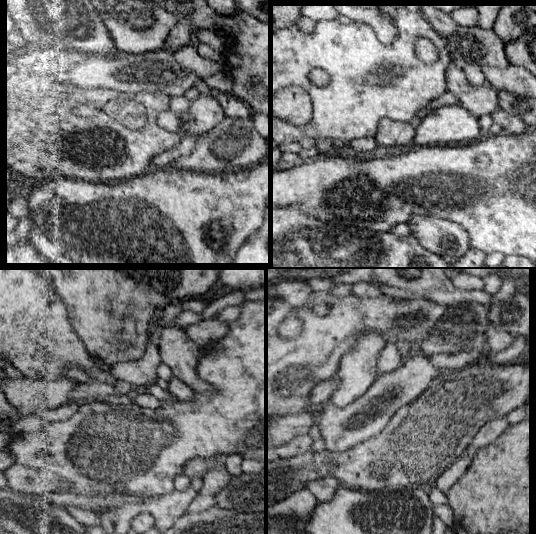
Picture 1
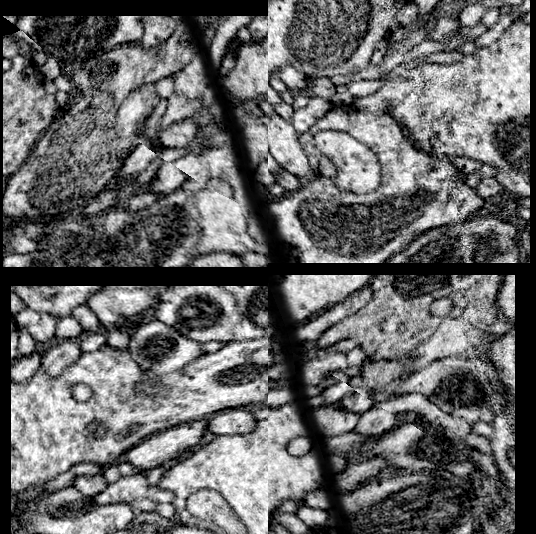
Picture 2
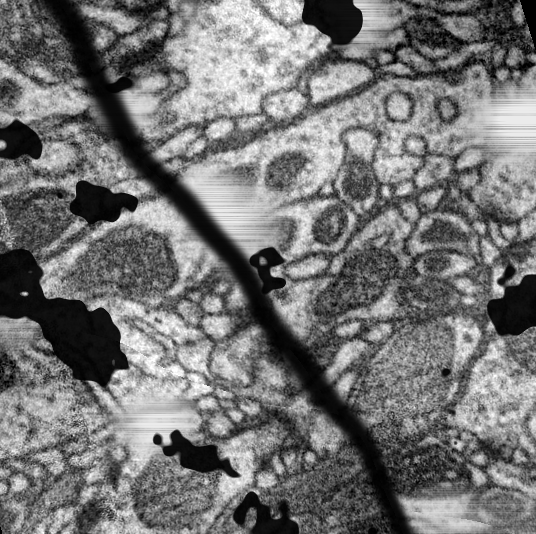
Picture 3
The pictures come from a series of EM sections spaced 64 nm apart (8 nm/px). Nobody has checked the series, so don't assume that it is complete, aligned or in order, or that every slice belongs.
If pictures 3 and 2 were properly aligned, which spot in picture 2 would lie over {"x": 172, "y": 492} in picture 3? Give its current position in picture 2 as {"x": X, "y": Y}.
{"x": 339, "y": 17}

